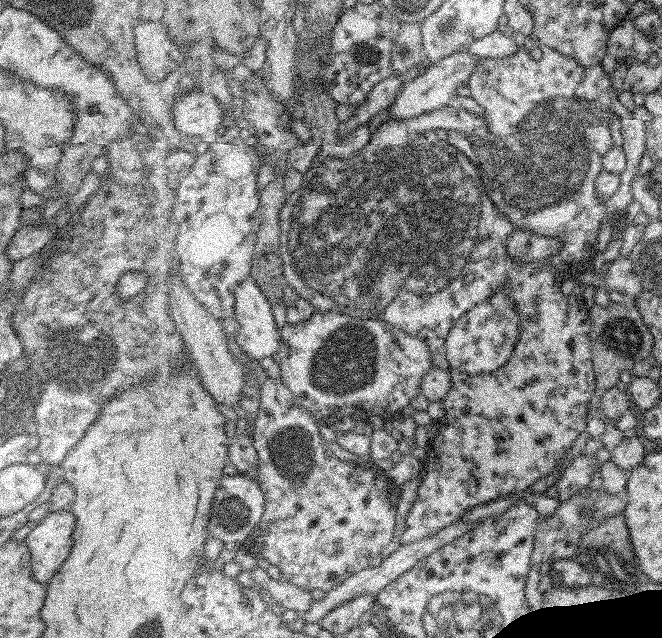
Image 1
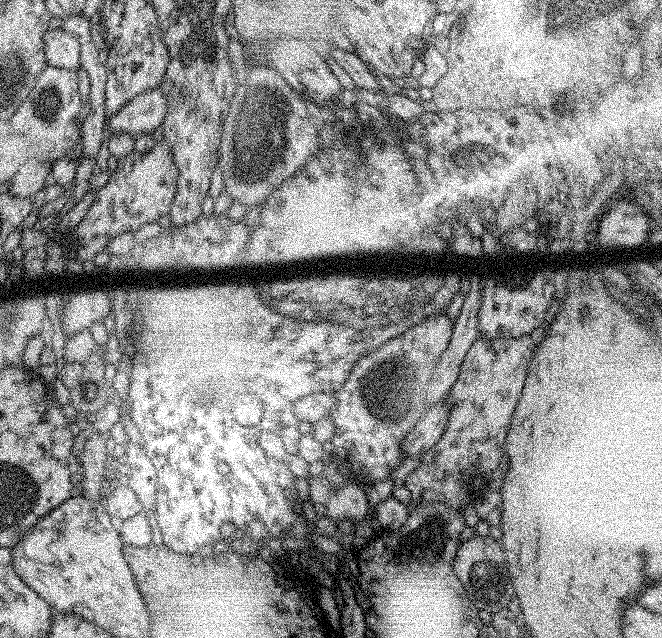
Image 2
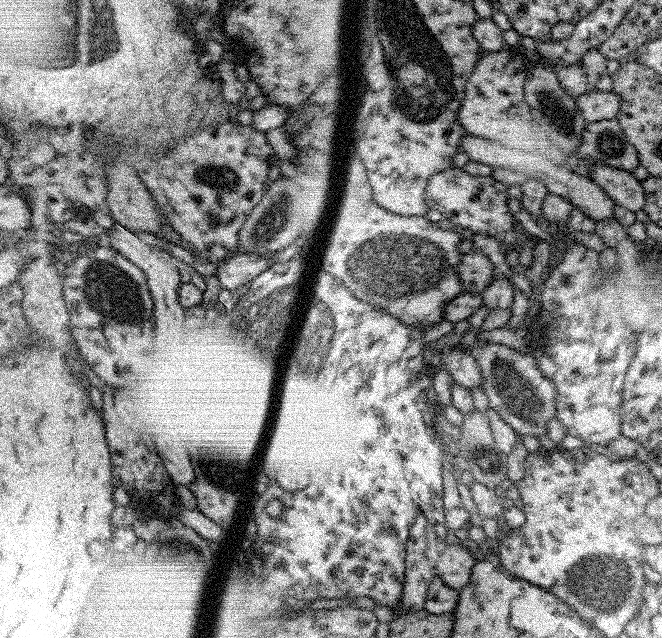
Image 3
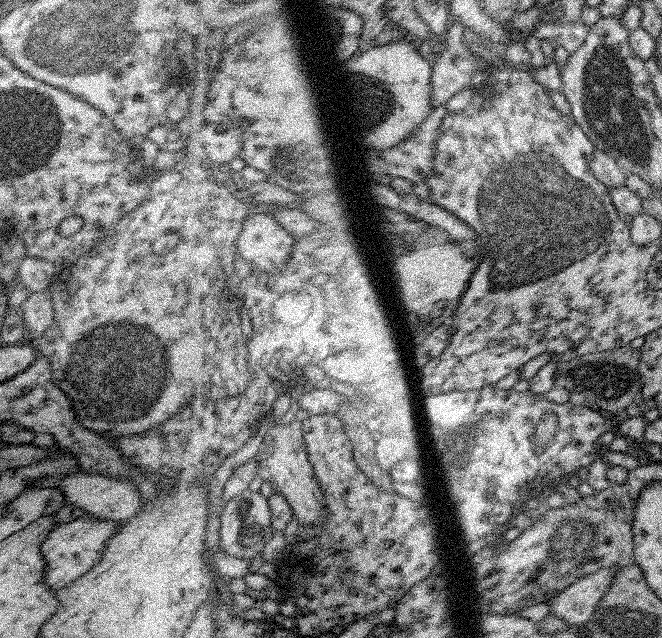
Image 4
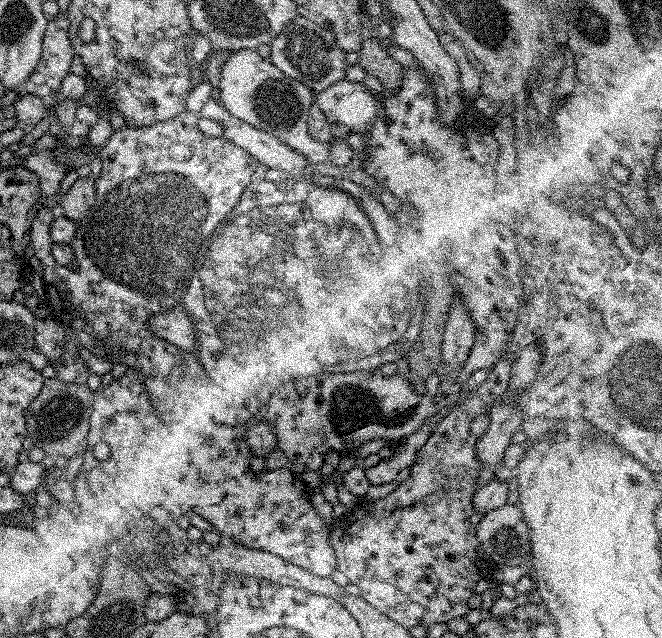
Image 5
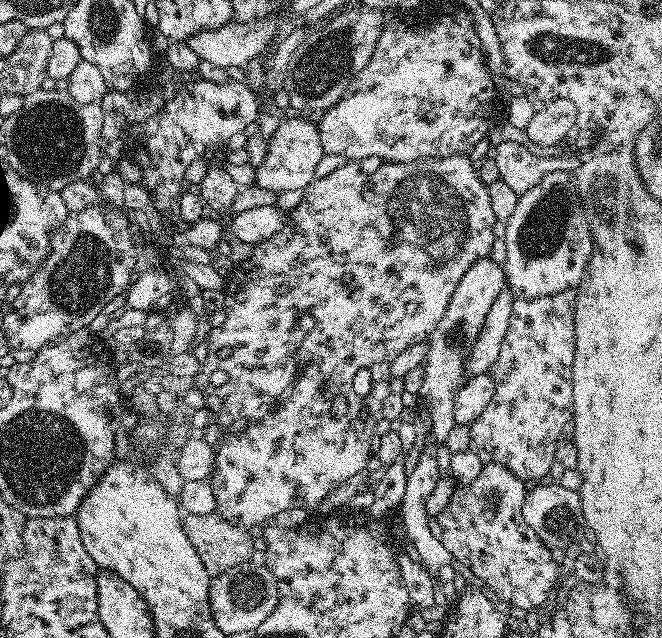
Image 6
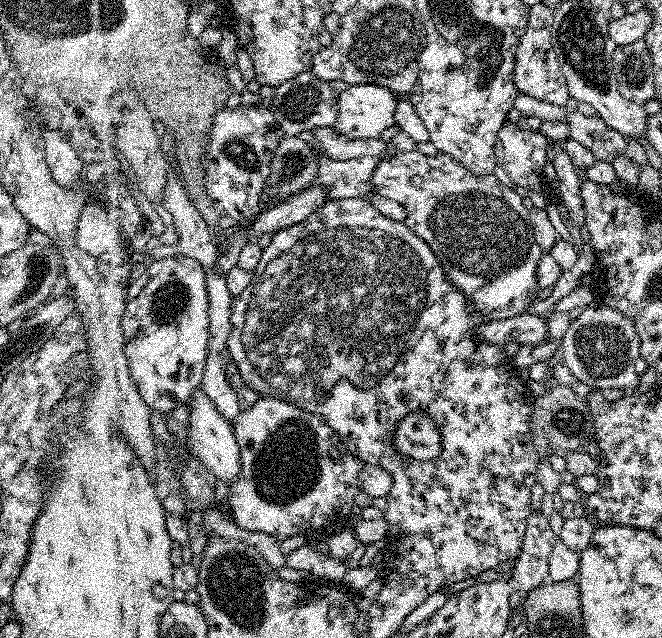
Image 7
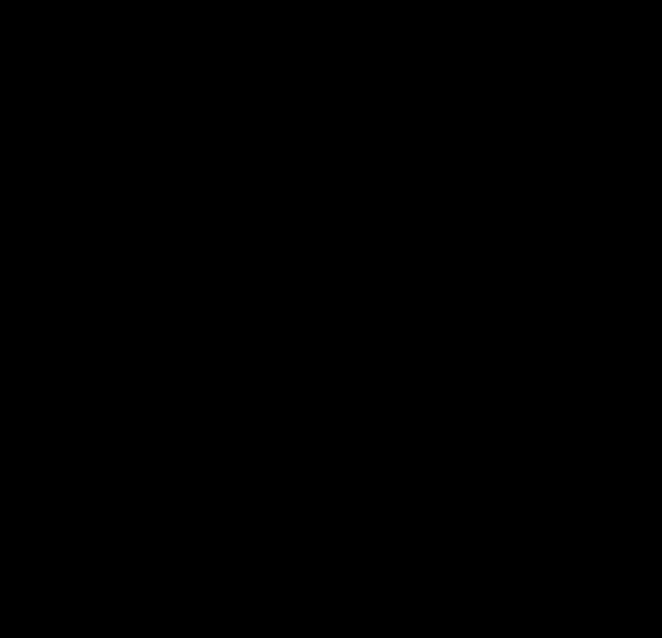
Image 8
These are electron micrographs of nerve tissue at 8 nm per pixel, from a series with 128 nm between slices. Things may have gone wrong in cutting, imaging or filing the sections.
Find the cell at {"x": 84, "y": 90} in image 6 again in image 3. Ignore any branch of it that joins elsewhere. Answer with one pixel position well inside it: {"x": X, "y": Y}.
{"x": 586, "y": 196}

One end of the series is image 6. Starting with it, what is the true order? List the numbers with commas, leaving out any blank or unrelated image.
6, 2, 3, 7, 1, 5, 4

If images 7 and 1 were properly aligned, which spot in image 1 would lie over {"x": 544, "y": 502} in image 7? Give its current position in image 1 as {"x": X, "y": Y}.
{"x": 590, "y": 419}

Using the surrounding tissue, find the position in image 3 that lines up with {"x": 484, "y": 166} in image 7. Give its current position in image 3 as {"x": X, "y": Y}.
{"x": 424, "y": 200}

